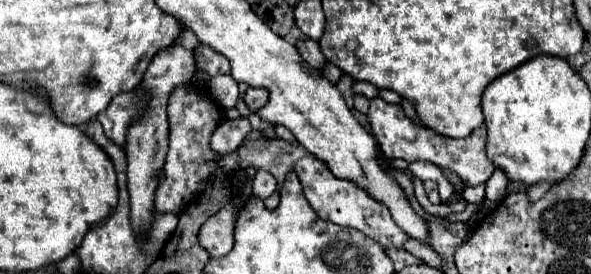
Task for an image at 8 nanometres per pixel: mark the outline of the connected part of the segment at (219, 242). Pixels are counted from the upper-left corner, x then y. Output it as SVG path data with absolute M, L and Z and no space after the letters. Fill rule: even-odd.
M222 207L214 217L210 217L198 231L198 243L208 251L210 257L224 257L232 245L234 245L234 235L232 235L232 225L236 221L236 209L234 207Z

